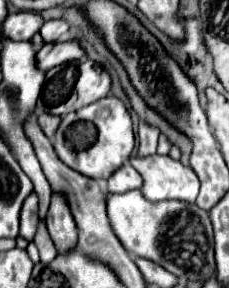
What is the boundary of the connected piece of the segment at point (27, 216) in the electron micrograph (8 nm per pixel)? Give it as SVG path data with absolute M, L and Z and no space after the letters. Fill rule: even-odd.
M32 192L24 200L24 206L20 212L20 236L30 242L34 238L36 224L38 224L38 194Z

